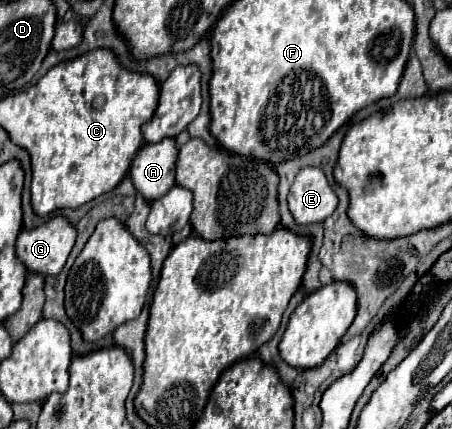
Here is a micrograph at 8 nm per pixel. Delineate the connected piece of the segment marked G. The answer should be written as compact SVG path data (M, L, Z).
M52 217L34 229L22 229L16 241L18 259L44 277L58 275L74 247L76 229L66 217Z

